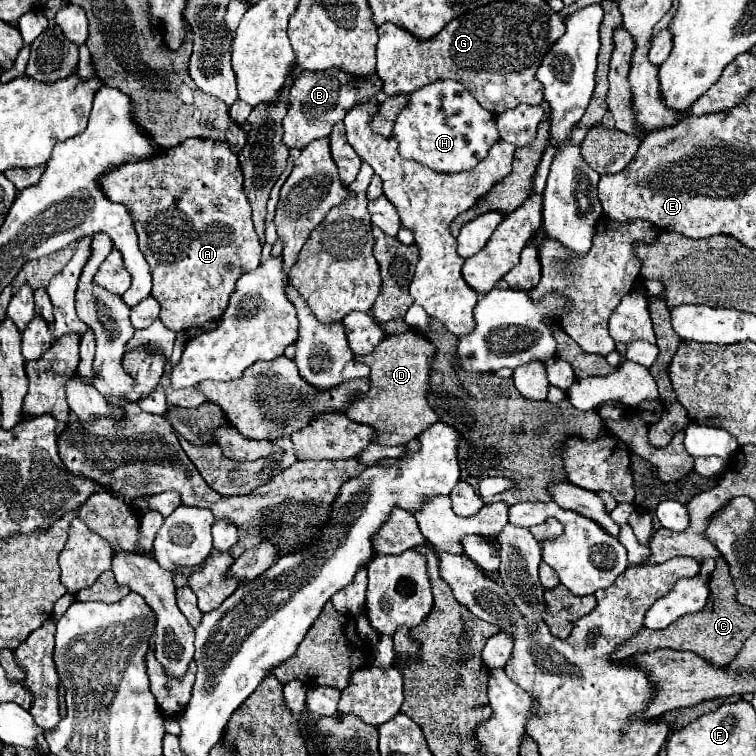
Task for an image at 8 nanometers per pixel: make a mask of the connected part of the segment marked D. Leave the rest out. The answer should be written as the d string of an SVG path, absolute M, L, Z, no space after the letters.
M415 331L387 335L373 353L357 359L371 367L371 389L347 411L347 417L379 429L377 441L381 445L409 443L439 421L439 415L427 403L431 363L435 359L435 345L429 339Z

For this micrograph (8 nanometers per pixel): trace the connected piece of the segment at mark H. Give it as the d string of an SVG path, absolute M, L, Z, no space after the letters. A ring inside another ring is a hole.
M439 79L435 83L423 85L409 95L407 105L399 111L397 119L393 121L393 135L399 145L399 155L411 161L417 161L433 171L439 173L459 173L473 169L479 161L483 161L489 149L499 141L499 131L495 125L495 115L479 105L475 95L459 81L453 79Z

